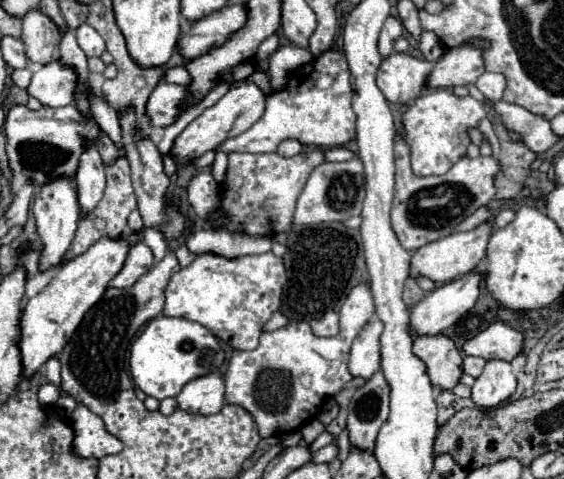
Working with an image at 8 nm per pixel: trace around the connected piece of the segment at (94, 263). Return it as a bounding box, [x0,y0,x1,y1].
[19,235,139,379]

